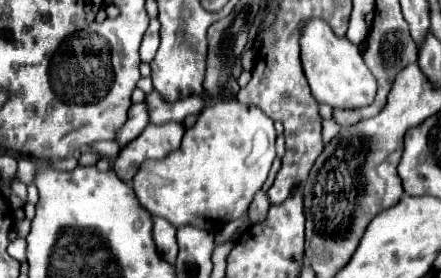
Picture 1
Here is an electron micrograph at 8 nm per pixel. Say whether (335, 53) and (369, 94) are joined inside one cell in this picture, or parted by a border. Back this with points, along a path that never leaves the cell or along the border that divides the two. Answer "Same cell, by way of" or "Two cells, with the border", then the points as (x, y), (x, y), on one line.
Same cell, by way of (355, 77)

